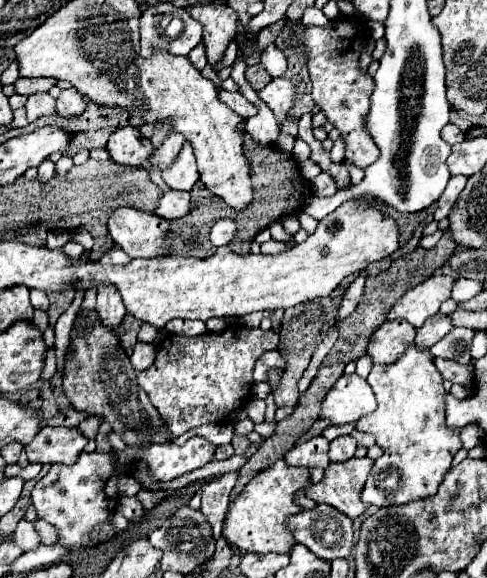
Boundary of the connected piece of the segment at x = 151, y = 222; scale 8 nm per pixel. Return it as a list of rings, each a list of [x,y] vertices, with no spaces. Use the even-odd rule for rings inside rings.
[[[115,208],[107,222],[115,244],[131,258],[153,258],[167,252],[167,220],[137,208]]]

